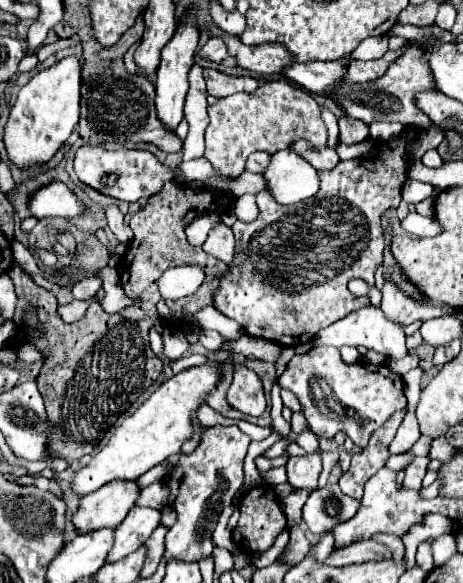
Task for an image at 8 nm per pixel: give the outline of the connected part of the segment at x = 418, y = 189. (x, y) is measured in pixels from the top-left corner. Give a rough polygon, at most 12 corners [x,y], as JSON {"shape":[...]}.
{"shape":[[407,182],[403,200],[417,204],[431,198],[433,184]]}

